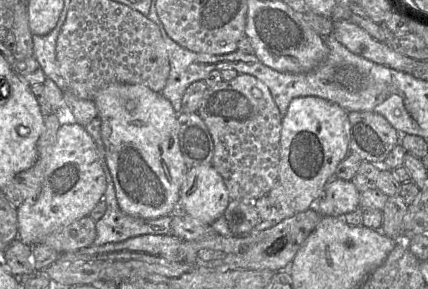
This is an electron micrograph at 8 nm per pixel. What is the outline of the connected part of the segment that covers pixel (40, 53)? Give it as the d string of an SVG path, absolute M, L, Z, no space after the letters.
M56 26L47 35L33 34L33 56L39 62L47 77L51 78L63 91L66 90L65 80L59 72L56 44L62 26Z

